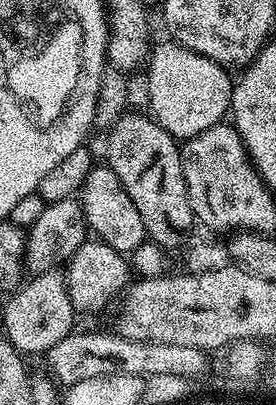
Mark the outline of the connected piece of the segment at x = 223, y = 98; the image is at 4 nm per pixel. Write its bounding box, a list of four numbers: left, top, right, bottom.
[144,43,235,142]

